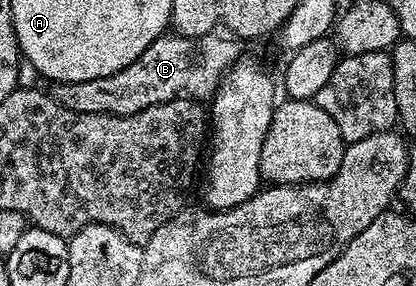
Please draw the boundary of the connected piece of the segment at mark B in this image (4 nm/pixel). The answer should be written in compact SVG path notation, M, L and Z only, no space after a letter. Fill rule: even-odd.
M217 32L206 37L163 35L156 38L135 61L128 63L124 71L116 71L116 75L88 79L84 83L54 83L49 86L48 92L56 103L68 107L68 111L110 113L114 117L127 117L183 95L210 99L240 56L239 42L233 36L218 36Z

